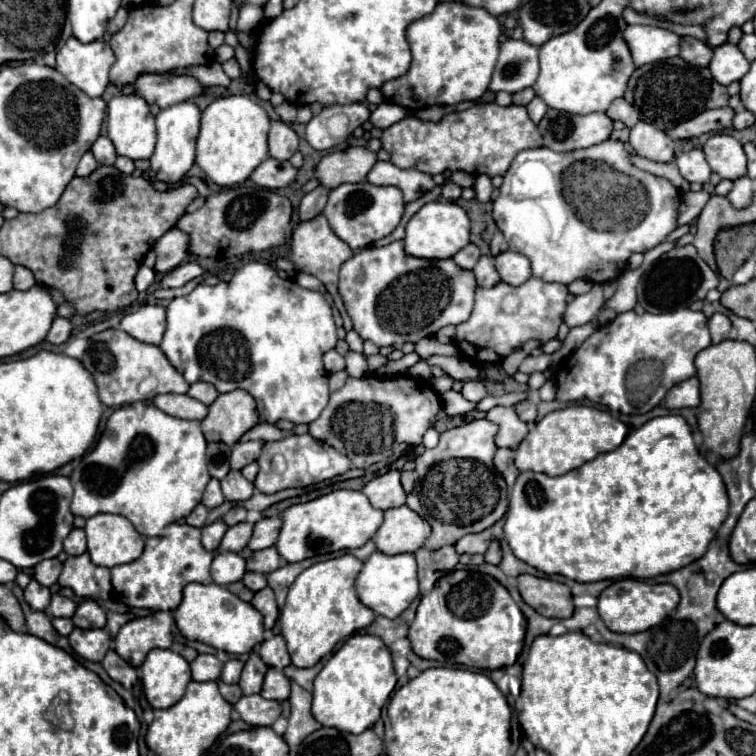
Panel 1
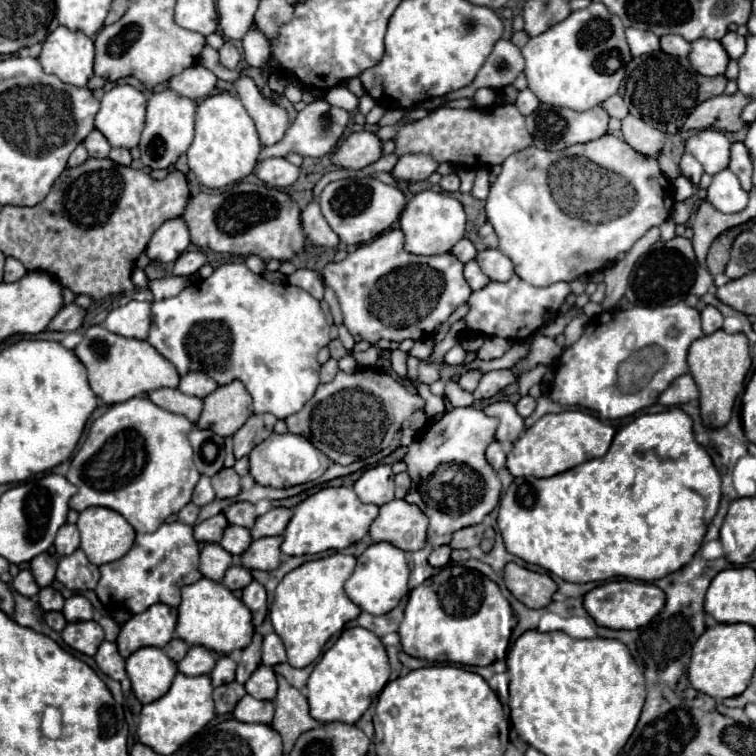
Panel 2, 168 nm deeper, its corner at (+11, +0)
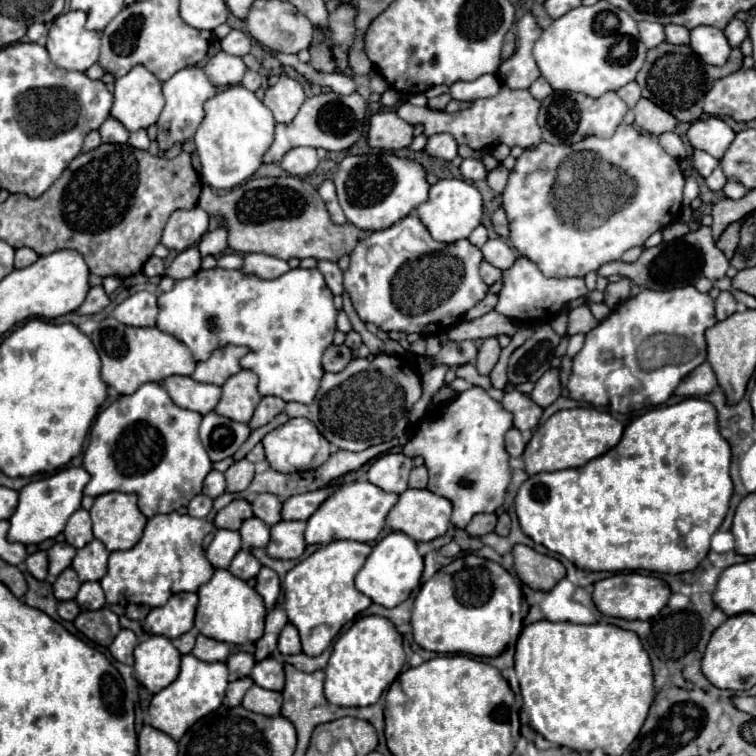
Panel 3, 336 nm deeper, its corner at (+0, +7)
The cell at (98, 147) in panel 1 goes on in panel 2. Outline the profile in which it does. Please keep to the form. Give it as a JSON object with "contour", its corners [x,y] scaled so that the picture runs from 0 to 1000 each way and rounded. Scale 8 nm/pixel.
{"contour":[[[123,171],[123,173],[115,179],[115,184],[110,187],[110,192],[112,192],[118,208],[128,208],[128,210],[139,210],[139,208],[144,205],[144,200],[147,200],[144,187],[142,187],[142,184],[136,181],[136,176],[128,173],[128,171]]]}

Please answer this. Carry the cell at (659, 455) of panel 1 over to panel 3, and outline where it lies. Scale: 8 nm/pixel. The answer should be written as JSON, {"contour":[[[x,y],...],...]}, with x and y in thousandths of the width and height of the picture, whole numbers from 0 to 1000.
{"contour":[[[907,526],[897,534],[873,537],[873,540],[857,542],[849,550],[844,550],[839,558],[833,558],[825,566],[825,574],[823,574],[823,582],[817,585],[817,590],[812,590],[802,601],[780,608],[778,614],[772,614],[767,619],[717,624],[717,627],[701,630],[683,653],[683,680],[685,680],[693,706],[698,706],[709,720],[720,720],[725,728],[743,733],[765,751],[796,754],[796,757],[823,757],[823,754],[854,754],[854,757],[873,757],[873,759],[913,757],[934,738],[934,733],[939,728],[939,712],[952,698],[952,693],[963,677],[966,659],[971,651],[968,632],[966,632],[966,608],[968,608],[966,587],[952,574],[947,540],[929,526]]]}

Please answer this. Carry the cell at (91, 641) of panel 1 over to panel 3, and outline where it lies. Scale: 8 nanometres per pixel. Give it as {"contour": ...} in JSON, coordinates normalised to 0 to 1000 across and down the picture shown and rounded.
{"contour":[[[132,804],[132,807],[114,807],[106,810],[103,817],[98,820],[98,828],[122,849],[132,854],[146,854],[148,844],[159,836],[159,823],[156,815],[146,804]]]}

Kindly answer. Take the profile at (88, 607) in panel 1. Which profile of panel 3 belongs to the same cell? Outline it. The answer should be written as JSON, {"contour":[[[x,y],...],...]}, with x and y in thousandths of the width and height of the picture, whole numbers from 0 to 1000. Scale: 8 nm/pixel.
{"contour":[[[111,770],[98,794],[108,807],[132,807],[140,802],[132,770]]]}

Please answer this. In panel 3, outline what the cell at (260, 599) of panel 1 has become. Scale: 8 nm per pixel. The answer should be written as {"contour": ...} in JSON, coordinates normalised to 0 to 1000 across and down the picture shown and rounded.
{"contour":[[[349,749],[344,754],[344,759],[339,762],[339,783],[349,791],[349,799],[354,807],[365,799],[368,786],[370,786],[370,765],[360,751]]]}

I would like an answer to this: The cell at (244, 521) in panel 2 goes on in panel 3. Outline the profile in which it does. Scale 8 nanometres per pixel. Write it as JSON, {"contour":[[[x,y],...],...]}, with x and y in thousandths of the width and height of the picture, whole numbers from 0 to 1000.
{"contour":[[[344,653],[336,664],[336,683],[349,688],[354,696],[368,693],[373,688],[373,664],[362,653]]]}

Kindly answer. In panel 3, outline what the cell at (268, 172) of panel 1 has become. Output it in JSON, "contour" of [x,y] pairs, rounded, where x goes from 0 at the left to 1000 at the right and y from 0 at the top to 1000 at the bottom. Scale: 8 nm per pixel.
{"contour":[[[397,193],[397,196],[386,196],[370,214],[370,220],[384,230],[384,233],[405,233],[410,230],[418,220],[421,220],[421,204],[418,196],[410,193]]]}

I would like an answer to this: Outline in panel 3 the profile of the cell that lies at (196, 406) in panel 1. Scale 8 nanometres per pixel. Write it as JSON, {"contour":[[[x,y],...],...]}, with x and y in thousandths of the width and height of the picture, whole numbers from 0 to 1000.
{"contour":[[[222,497],[214,505],[214,511],[238,540],[257,542],[267,550],[286,540],[286,532],[291,529],[291,521],[294,521],[291,511],[267,508],[254,503],[251,497]]]}

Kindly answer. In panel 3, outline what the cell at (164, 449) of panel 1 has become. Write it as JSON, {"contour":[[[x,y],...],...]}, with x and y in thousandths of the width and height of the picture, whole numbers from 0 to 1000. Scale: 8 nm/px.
{"contour":[[[193,505],[177,521],[159,524],[130,548],[119,569],[119,587],[111,601],[111,619],[119,627],[119,638],[111,646],[111,653],[124,659],[140,651],[183,653],[183,669],[193,685],[201,685],[206,680],[222,680],[249,669],[249,664],[254,661],[251,656],[267,651],[267,638],[280,622],[280,611],[262,579],[265,556],[265,548],[233,537],[222,526],[217,511],[209,505]]]}

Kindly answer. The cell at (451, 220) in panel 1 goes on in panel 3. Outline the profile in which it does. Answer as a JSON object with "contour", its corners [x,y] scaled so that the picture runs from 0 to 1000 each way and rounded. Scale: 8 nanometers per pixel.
{"contour":[[[579,238],[574,246],[569,246],[569,262],[550,275],[550,283],[566,302],[574,317],[579,320],[603,320],[611,315],[619,315],[622,307],[635,296],[638,291],[638,259],[632,249],[624,241],[616,238]]]}

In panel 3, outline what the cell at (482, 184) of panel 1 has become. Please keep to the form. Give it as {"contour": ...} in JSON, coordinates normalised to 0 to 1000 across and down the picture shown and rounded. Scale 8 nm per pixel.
{"contour":[[[661,217],[661,220],[653,222],[651,228],[646,228],[643,241],[648,243],[648,249],[651,249],[653,254],[664,257],[664,251],[667,251],[667,246],[669,246],[669,241],[672,241],[672,230],[675,230],[675,228]]]}

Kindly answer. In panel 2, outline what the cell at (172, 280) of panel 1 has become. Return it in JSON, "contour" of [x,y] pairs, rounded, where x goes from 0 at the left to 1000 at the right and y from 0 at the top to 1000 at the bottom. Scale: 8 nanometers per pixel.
{"contour":[[[245,332],[234,345],[231,345],[231,353],[229,353],[229,364],[237,364],[237,366],[242,366],[242,364],[247,364],[247,366],[253,366],[253,364],[258,364],[261,358],[263,358],[263,353],[269,353],[274,348],[274,340],[271,340],[271,335],[266,335],[266,332]]]}

